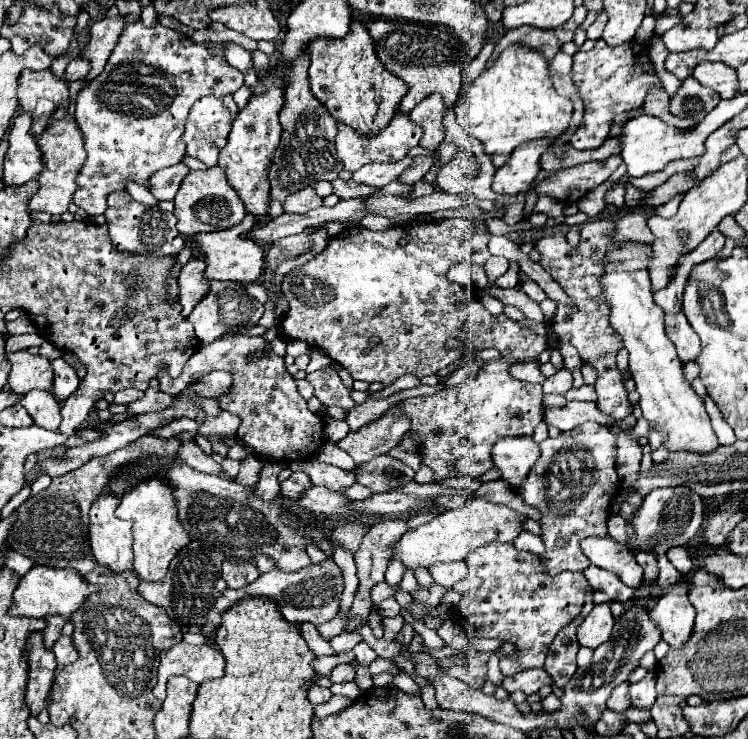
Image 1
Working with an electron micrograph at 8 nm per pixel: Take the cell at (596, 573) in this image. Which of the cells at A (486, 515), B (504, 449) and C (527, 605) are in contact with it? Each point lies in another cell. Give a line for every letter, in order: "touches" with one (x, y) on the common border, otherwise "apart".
A: apart
B: apart
C: touches (587, 581)

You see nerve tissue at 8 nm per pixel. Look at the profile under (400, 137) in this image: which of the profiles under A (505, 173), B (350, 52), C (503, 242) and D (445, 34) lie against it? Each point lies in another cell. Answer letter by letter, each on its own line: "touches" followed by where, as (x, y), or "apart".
A: apart
B: touches (367, 134)
C: apart
D: touches (403, 111)

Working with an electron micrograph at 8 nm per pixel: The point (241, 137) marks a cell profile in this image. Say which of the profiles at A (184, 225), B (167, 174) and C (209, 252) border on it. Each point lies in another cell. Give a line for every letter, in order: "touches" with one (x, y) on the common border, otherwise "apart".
A: touches (232, 187)
B: apart
C: touches (251, 216)

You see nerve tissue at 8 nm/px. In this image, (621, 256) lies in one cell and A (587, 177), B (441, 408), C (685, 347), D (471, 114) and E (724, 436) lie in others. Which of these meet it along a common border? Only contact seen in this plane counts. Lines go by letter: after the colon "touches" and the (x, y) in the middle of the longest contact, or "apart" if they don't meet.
A: apart
B: apart
C: touches (670, 340)
D: apart
E: touches (710, 422)

